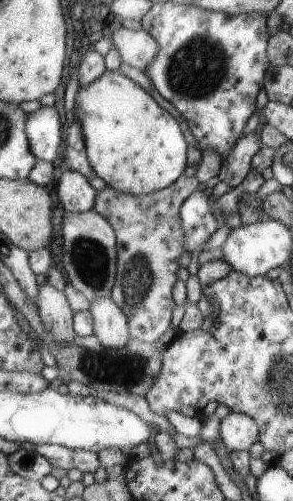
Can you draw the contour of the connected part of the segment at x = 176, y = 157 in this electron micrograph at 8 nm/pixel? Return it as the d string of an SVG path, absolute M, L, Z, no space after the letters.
M106 70L95 83L80 87L73 113L83 129L91 167L107 187L143 196L169 187L185 173L189 145L179 123L124 74Z

